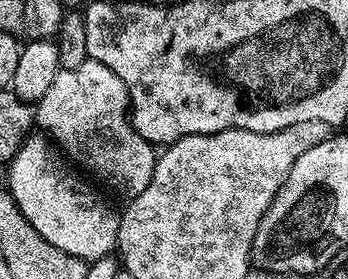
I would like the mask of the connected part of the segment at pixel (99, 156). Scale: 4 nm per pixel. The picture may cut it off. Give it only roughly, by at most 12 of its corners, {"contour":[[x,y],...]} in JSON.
{"contour":[[94,61],[61,69],[35,122],[117,194],[153,177],[157,151],[127,90]]}

